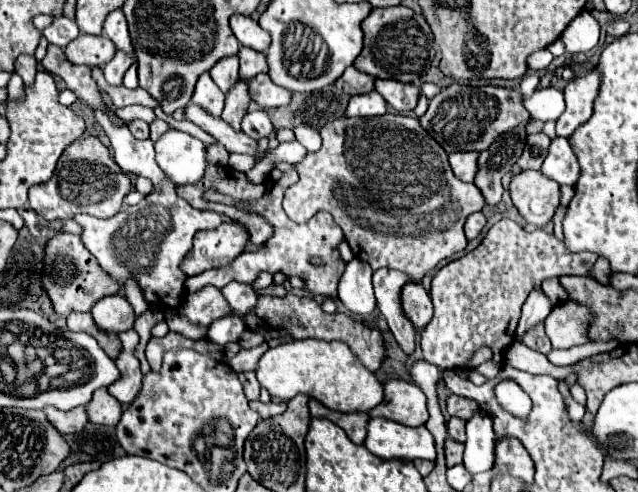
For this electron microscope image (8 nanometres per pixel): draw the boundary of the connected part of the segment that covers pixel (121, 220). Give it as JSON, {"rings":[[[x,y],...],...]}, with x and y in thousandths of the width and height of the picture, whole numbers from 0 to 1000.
{"rings":[[[147,226],[154,254],[169,270],[176,287],[176,307],[185,339],[213,339],[213,356],[226,356],[238,368],[241,388],[223,404],[213,421],[194,421],[172,445],[150,445],[141,437],[119,437],[119,453],[132,461],[129,490],[135,506],[154,526],[163,551],[172,555],[185,575],[194,579],[201,563],[219,571],[219,587],[235,628],[270,632],[288,612],[288,571],[292,559],[282,551],[282,530],[292,522],[301,498],[304,474],[317,465],[332,465],[348,453],[348,441],[335,429],[310,429],[282,404],[273,376],[241,323],[241,291],[235,283],[216,287],[201,258],[182,258],[166,230]]]}

